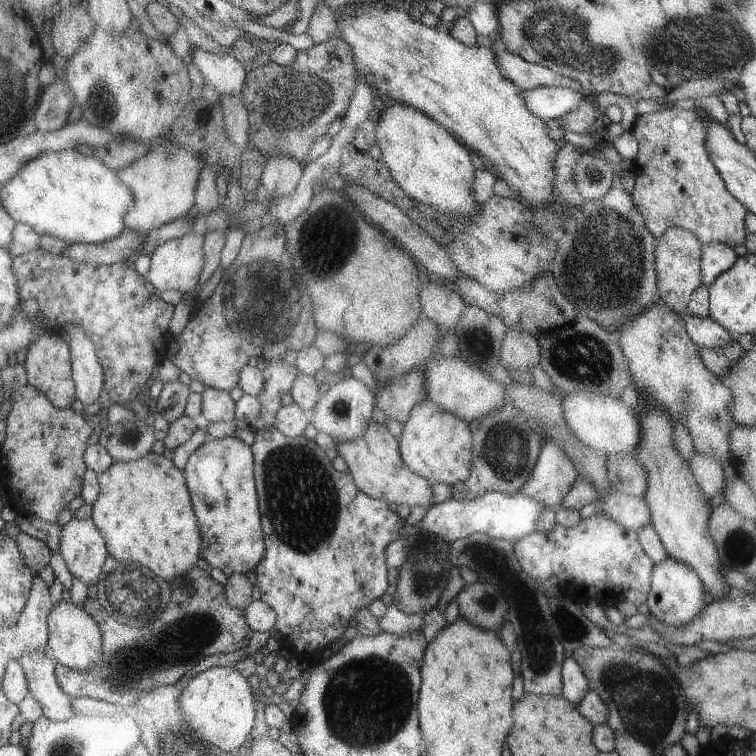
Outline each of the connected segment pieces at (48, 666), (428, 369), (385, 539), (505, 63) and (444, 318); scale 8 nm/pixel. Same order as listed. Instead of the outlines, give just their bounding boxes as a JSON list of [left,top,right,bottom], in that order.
[[17,648,77,723],[423,354,506,423],[251,426,400,656],[492,36,583,92],[421,284,465,331]]

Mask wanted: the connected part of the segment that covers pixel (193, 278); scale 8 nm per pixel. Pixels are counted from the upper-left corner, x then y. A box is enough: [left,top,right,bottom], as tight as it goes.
[146,232,204,293]

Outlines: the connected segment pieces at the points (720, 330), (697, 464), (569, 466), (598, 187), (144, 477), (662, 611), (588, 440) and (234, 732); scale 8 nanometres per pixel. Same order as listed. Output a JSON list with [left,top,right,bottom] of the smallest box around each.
[[684,314,736,350],[689,452,727,499],[521,440,577,509],[574,154,616,202],[91,451,204,582],[648,556,708,627],[563,391,641,458],[179,667,256,753]]

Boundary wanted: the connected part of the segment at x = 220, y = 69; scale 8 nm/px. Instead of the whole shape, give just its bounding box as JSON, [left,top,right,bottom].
[189,49,248,97]

